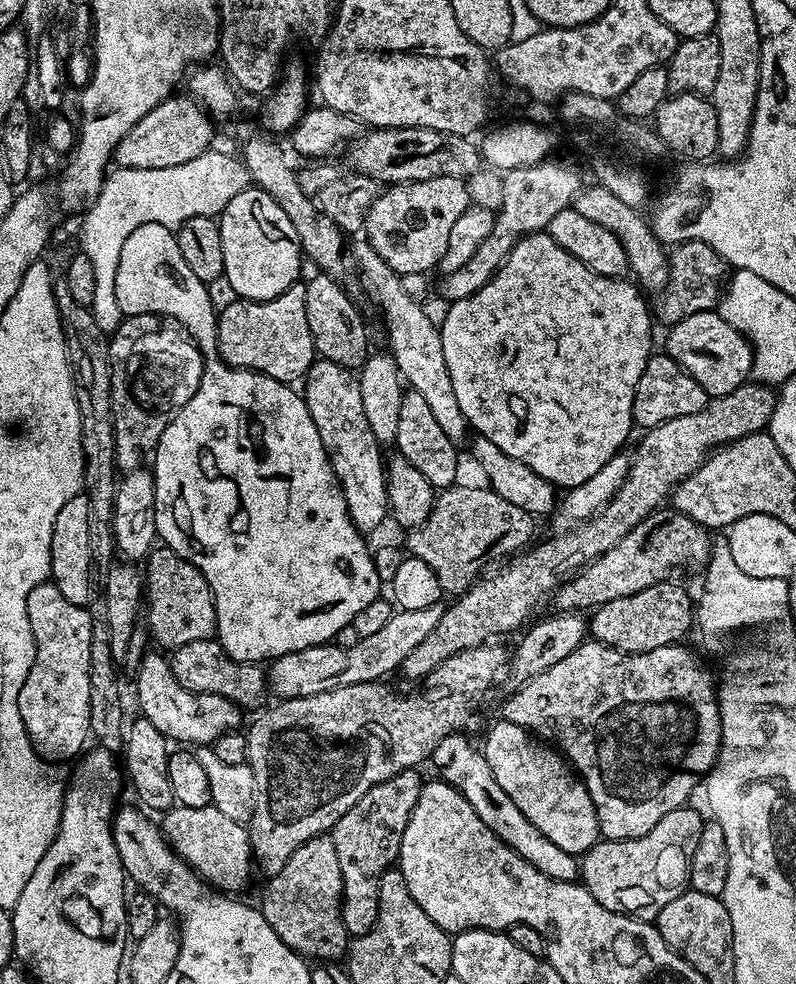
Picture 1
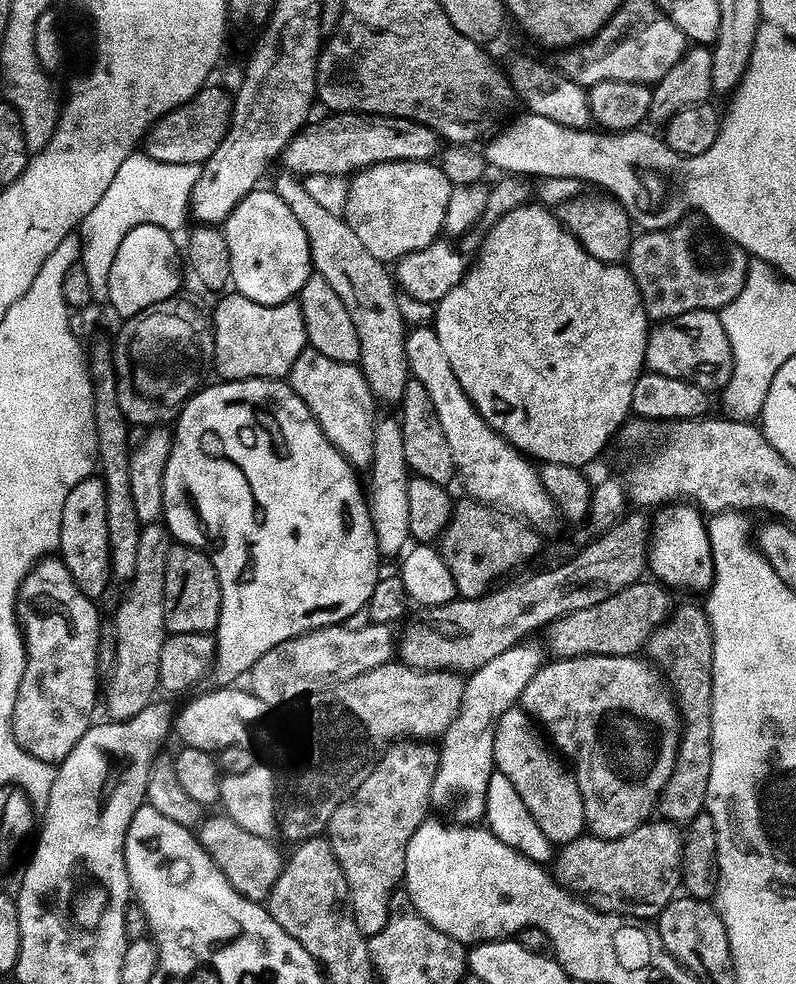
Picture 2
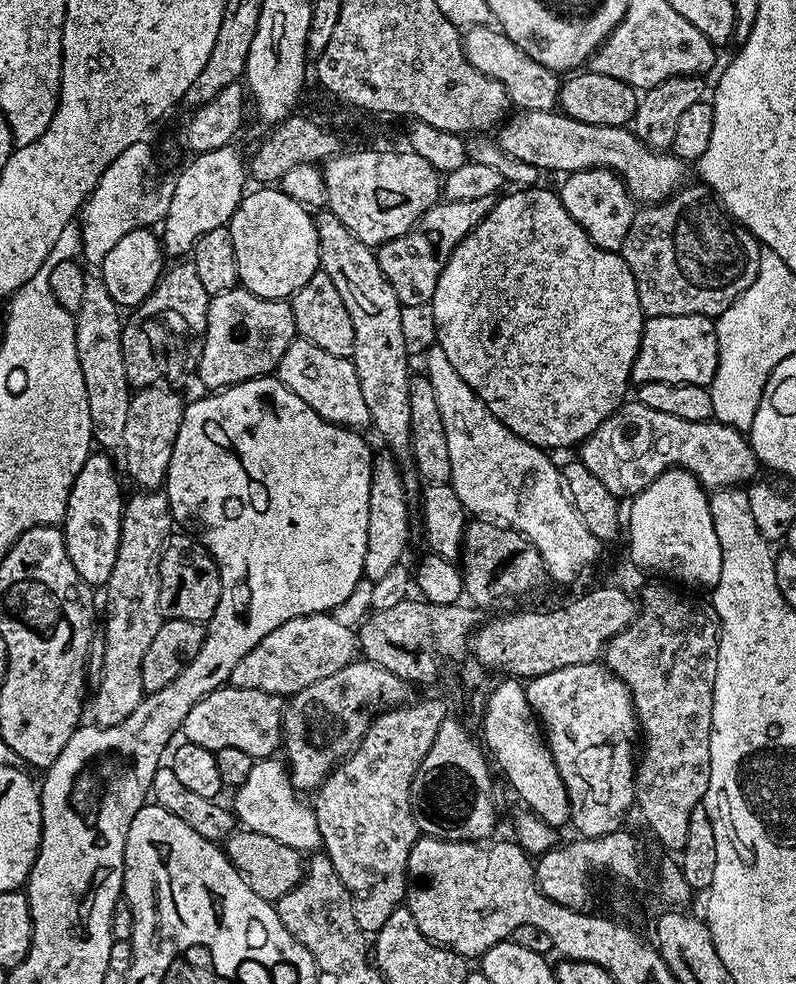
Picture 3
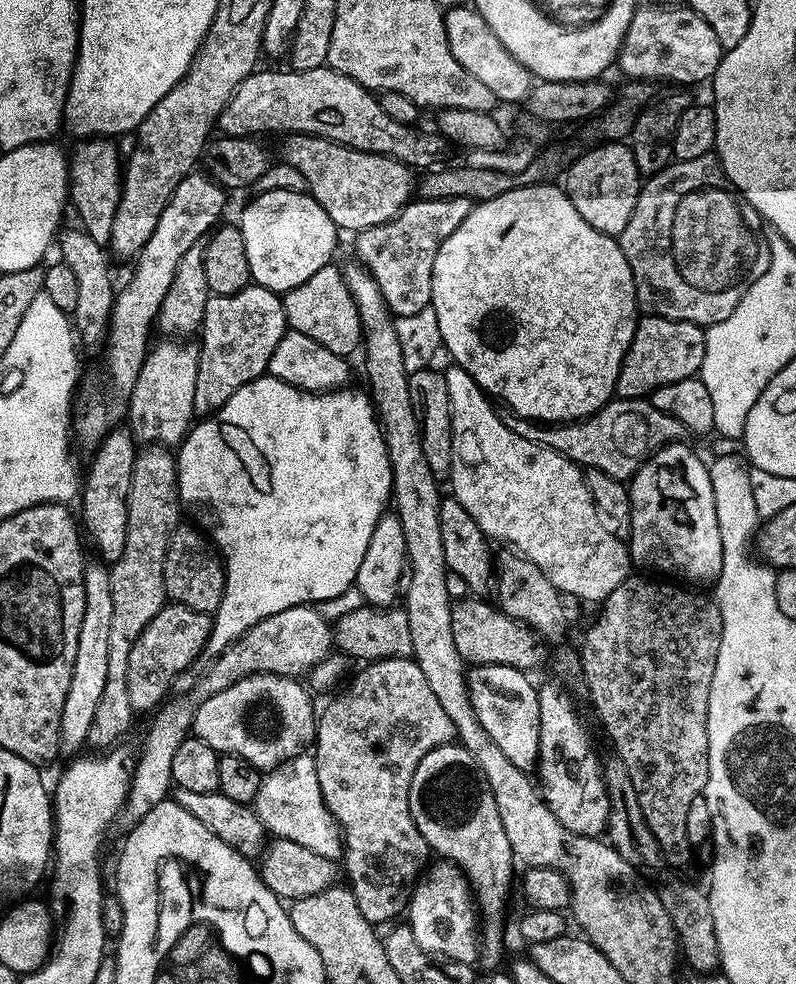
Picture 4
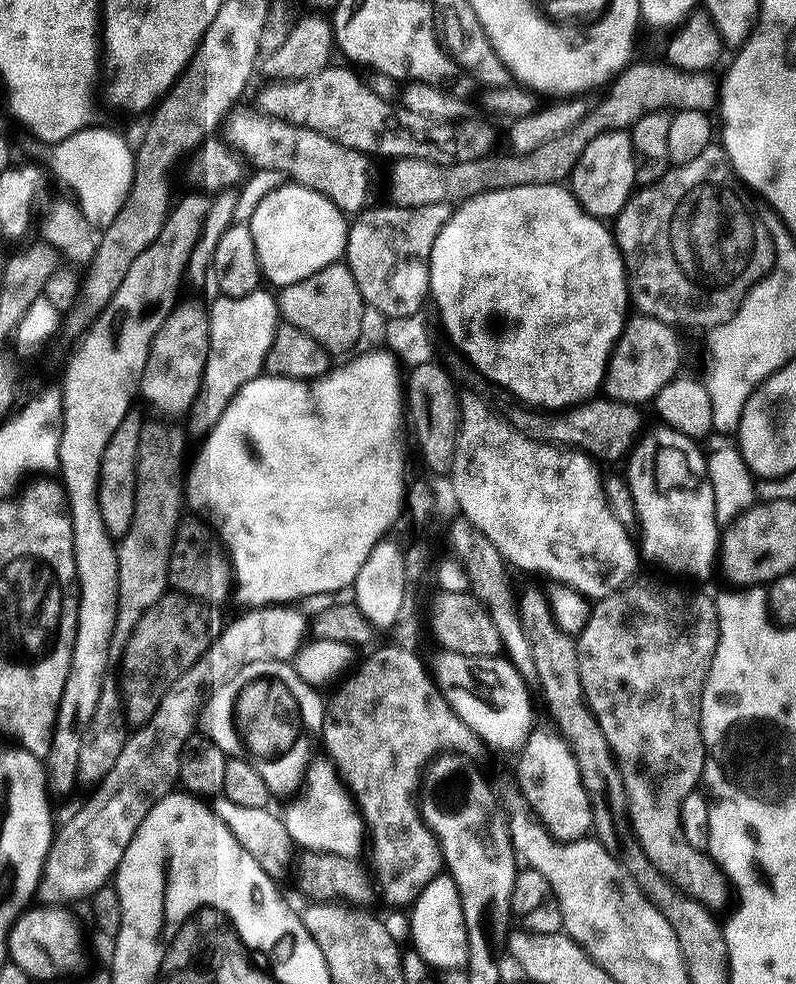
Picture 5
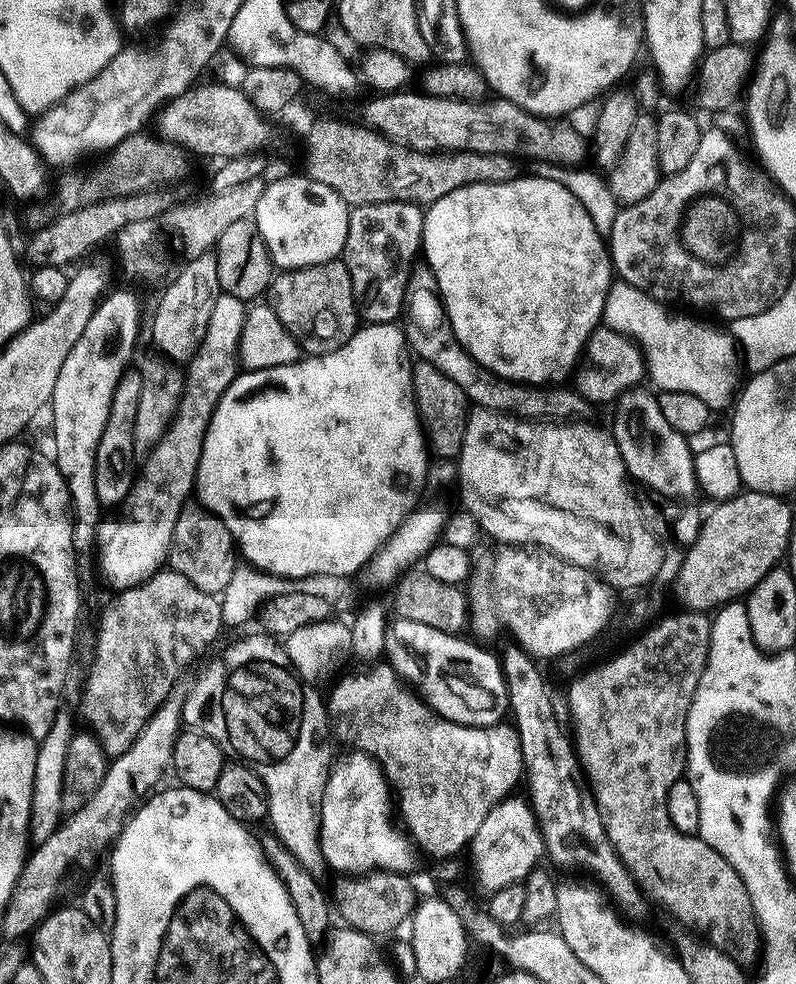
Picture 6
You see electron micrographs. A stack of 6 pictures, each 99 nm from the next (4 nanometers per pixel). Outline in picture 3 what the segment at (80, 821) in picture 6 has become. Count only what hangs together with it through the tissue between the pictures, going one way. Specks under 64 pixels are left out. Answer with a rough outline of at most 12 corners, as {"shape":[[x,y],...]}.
{"shape":[[335,615],[290,618],[228,684],[281,698],[338,674],[358,636]]}

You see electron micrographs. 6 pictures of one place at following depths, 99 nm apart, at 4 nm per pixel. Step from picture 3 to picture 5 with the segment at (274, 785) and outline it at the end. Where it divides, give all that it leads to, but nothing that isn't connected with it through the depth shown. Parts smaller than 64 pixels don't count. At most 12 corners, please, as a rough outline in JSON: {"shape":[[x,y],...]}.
{"shape":[[332,776],[283,811],[293,845],[356,858],[366,848],[357,801]]}

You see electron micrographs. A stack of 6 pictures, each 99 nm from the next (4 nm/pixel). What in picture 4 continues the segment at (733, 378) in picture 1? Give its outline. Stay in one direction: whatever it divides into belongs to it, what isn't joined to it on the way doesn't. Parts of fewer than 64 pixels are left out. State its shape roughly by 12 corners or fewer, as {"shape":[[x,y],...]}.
{"shape":[[641,315],[615,395],[648,398],[702,366],[705,329]]}

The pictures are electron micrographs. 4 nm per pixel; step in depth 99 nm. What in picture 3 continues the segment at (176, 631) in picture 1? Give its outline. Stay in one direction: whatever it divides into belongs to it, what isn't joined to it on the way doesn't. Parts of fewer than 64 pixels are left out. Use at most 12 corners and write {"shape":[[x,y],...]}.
{"shape":[[173,531],[160,559],[161,617],[204,624],[220,571],[208,547]]}

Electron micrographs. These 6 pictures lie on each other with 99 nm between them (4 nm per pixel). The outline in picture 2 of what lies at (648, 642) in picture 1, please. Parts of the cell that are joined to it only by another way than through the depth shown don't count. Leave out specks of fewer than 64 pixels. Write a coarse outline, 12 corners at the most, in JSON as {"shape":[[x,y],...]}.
{"shape":[[637,582],[549,624],[553,657],[636,656],[670,615]]}

